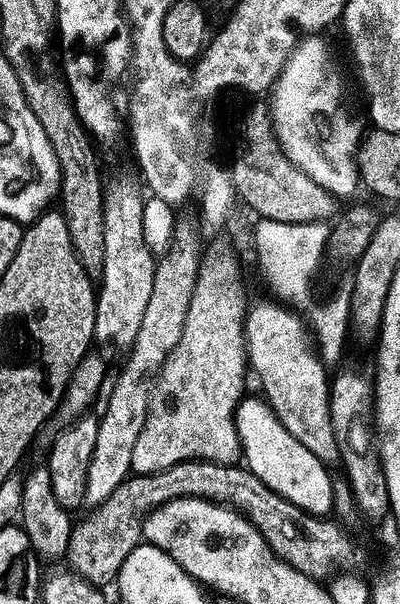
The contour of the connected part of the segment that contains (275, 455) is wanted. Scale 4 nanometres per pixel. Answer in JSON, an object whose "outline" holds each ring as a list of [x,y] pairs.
{"outline":[[[246,399],[241,402],[241,407],[237,410],[237,432],[241,436],[244,464],[256,477],[263,479],[263,483],[271,491],[278,493],[305,513],[312,513],[314,517],[332,514],[329,513],[333,509],[333,483],[329,479],[330,470],[318,457],[311,455],[311,451],[307,451],[307,447],[303,447],[303,443],[299,443],[299,439],[291,435],[291,431],[287,431],[287,427],[281,425],[281,421],[273,411],[273,406],[264,400],[261,401]]]}

